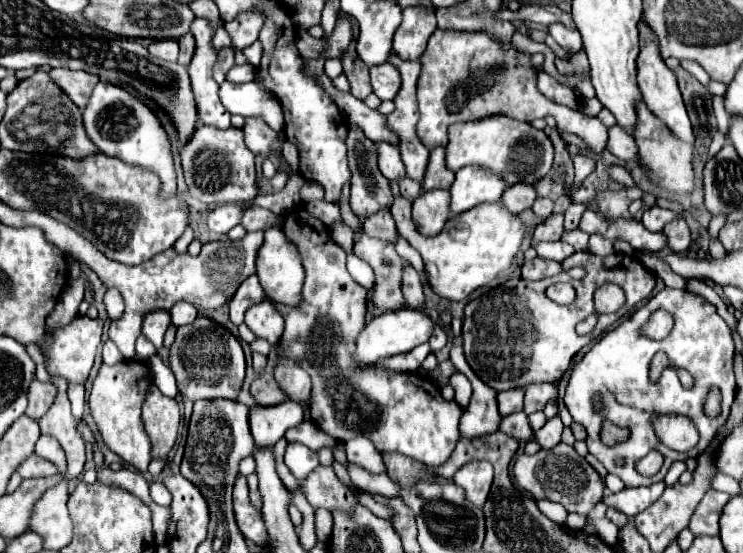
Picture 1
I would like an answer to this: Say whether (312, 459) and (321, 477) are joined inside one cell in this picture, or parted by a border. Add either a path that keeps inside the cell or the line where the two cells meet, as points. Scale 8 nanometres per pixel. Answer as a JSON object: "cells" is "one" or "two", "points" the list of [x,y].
{"cells":"two","points":[[287,443],[285,464],[289,467],[295,478],[305,479],[320,465]]}

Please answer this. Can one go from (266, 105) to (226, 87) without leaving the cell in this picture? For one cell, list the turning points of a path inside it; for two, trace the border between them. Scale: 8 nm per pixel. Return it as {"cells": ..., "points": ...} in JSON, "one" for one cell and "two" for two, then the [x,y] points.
{"cells":"one","points":[[244,99]]}

